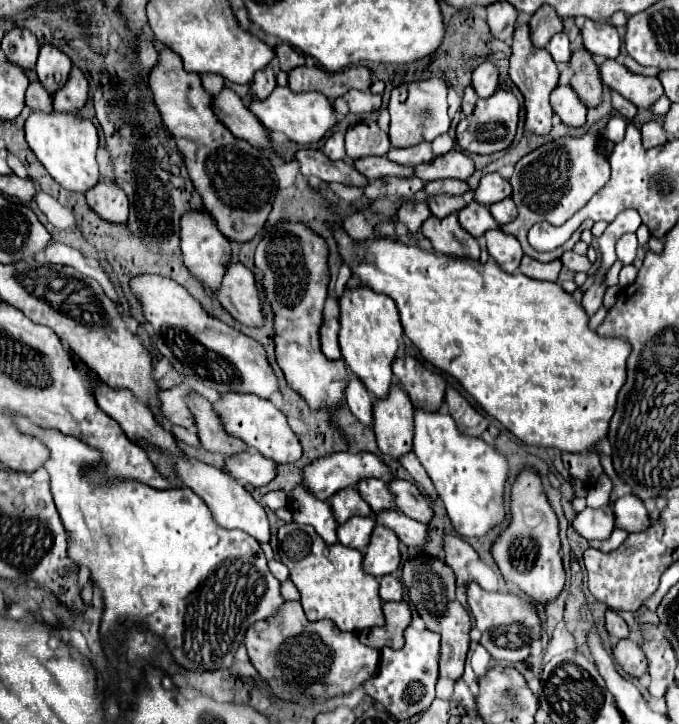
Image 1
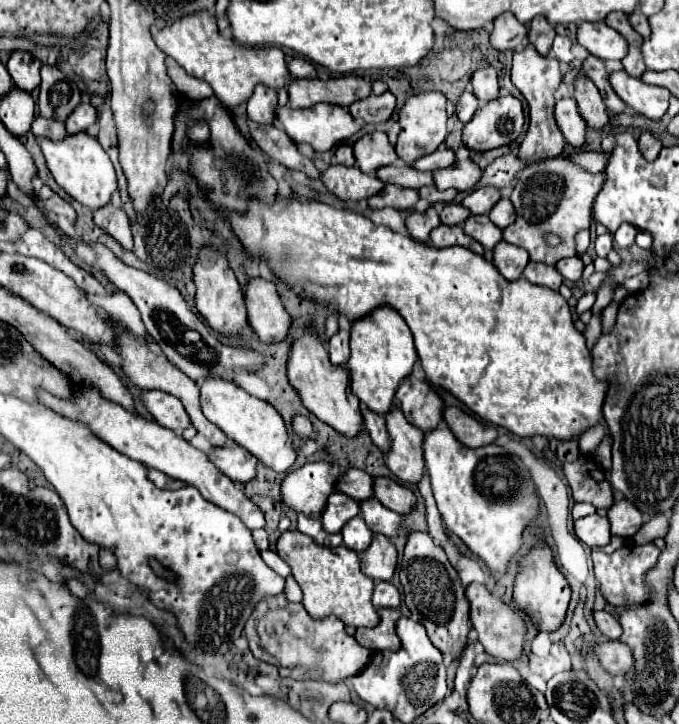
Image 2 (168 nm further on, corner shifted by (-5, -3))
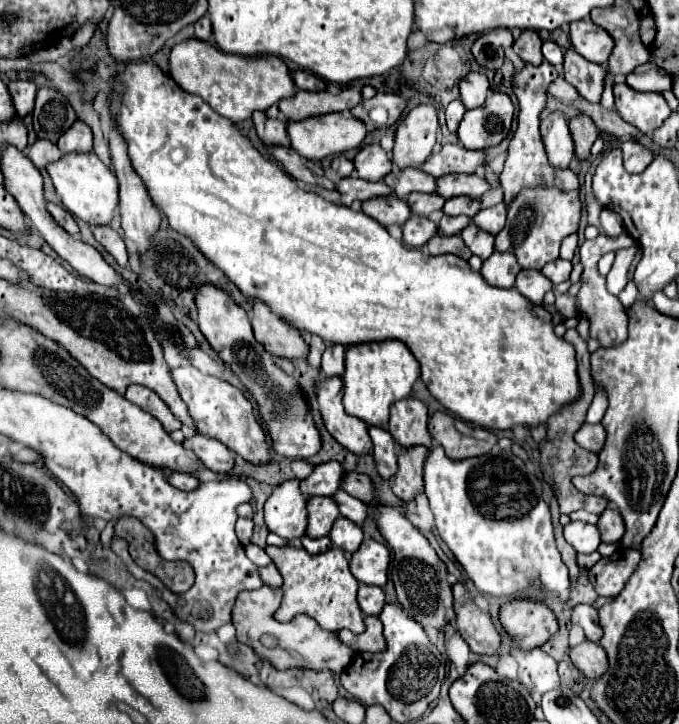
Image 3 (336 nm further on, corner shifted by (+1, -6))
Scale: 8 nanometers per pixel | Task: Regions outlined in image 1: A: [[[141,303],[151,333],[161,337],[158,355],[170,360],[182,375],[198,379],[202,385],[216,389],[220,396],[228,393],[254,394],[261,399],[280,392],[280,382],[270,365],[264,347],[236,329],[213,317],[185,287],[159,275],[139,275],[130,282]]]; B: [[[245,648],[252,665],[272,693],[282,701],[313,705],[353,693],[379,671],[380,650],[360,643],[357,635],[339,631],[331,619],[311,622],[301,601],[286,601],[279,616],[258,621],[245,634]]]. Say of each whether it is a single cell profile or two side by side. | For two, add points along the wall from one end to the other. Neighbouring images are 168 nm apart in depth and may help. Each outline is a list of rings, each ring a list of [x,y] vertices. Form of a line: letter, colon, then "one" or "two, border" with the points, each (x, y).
A: one
B: one

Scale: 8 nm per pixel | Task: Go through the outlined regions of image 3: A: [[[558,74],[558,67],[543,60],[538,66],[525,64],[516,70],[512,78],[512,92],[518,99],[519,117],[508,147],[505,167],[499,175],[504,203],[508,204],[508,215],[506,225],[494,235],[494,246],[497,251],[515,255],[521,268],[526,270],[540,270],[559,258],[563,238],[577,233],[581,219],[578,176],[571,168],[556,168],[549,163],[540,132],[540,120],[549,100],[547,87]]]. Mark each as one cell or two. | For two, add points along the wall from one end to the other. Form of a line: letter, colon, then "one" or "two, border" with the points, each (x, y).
A: two, border (578, 189), (567, 190), (548, 184), (525, 186), (507, 203)

